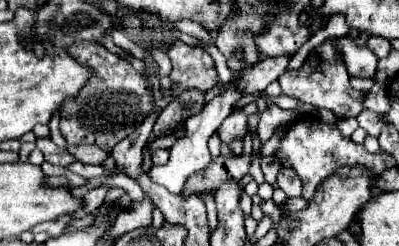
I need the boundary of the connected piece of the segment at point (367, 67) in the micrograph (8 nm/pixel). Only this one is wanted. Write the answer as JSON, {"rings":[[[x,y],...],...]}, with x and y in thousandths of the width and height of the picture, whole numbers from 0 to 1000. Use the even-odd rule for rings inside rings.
{"rings":[[[877,154],[842,163],[842,195],[847,195],[847,211],[857,211],[857,236],[862,236],[862,260],[867,260],[877,309],[897,309],[897,317],[942,309],[947,236],[937,228],[937,211],[927,211],[917,195],[897,195],[887,179],[887,163],[877,163]]]}

